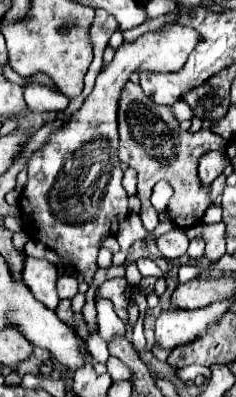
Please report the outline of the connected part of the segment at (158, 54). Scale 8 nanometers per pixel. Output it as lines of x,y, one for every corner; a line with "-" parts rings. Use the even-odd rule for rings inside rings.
168,26
166,30
158,32
146,32
140,36
136,42
128,44
124,42
116,54
114,60
102,68
102,72
96,78
94,90
90,96
84,100
80,110
76,110
72,116
68,116
64,126
60,126
52,136
44,142
40,150
36,150
30,160
28,160
28,184
22,192
20,208
22,208
22,228
34,238
46,244
50,250
54,250
62,262
72,264
78,272
84,274
86,282
92,282
94,272
98,270
96,266
96,256
98,250
102,248
104,238
116,236
120,222
128,218
128,196
126,190
122,188
122,168
118,160
118,122
116,122
116,112
118,112
118,102
120,102
120,92
124,84
130,80
132,72
178,72
190,52
196,48
200,42
200,36
196,30
188,26

